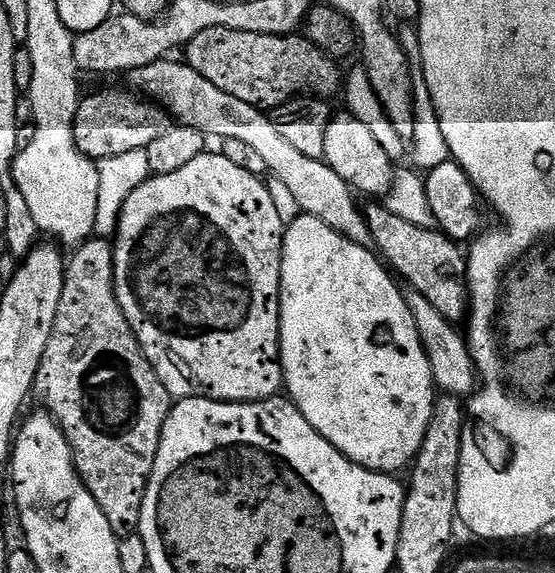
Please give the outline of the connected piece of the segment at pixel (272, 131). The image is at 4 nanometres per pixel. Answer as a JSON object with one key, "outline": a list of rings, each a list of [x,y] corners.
{"outline":[[[172,59],[155,60],[148,66],[133,69],[130,73],[133,84],[131,87],[141,97],[151,98],[163,105],[173,121],[197,128],[199,132],[204,133],[205,137],[238,138],[242,142],[246,142],[265,160],[269,173],[273,177],[276,175],[277,182],[292,195],[293,202],[300,207],[299,211],[303,215],[313,216],[326,222],[326,226],[330,226],[330,230],[338,230],[338,234],[350,238],[350,242],[365,246],[372,244],[372,235],[361,205],[356,205],[357,193],[345,180],[338,178],[338,174],[334,174],[334,170],[330,170],[327,162],[306,158],[306,154],[302,154],[291,142],[286,142],[286,138],[282,138],[282,134],[278,134],[278,126],[274,126],[274,122],[261,109],[241,102],[238,98],[234,98],[234,94],[226,94],[226,90],[218,90],[218,86],[214,86],[214,82],[206,82],[206,78],[202,78],[202,74],[198,74],[198,70],[194,70],[187,62],[180,61],[179,64],[178,61]]]}

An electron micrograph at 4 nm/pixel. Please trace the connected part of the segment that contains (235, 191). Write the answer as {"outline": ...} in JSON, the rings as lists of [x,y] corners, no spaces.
{"outline":[[[208,150],[194,158],[194,162],[182,166],[182,170],[174,170],[174,174],[149,175],[148,180],[142,182],[142,186],[138,186],[138,190],[134,190],[122,206],[112,245],[118,306],[122,306],[122,314],[132,327],[140,349],[146,354],[150,366],[154,366],[162,386],[166,386],[173,398],[204,396],[208,400],[251,402],[271,400],[279,393],[276,391],[284,388],[284,371],[280,365],[280,271],[286,220],[280,217],[280,208],[264,183],[261,177],[246,174],[246,170],[234,166],[234,162]]]}

